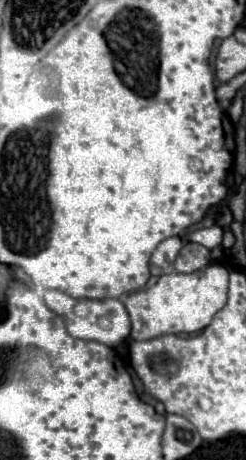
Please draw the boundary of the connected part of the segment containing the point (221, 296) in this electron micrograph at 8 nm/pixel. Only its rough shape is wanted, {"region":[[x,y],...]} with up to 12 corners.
{"region":[[228,269],[162,275],[128,293],[132,341],[202,331]]}

